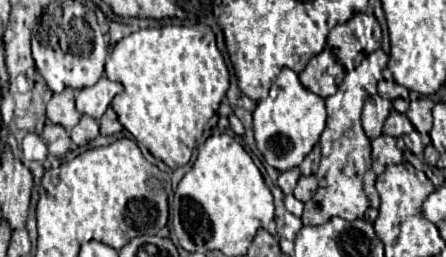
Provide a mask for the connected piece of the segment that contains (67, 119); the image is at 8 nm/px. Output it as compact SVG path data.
M64 89L62 93L58 95L52 95L52 99L48 101L46 105L46 113L48 113L48 119L52 123L58 123L62 127L66 127L68 131L80 121L80 113L76 111L74 107L74 97L76 97L76 91L74 89Z

